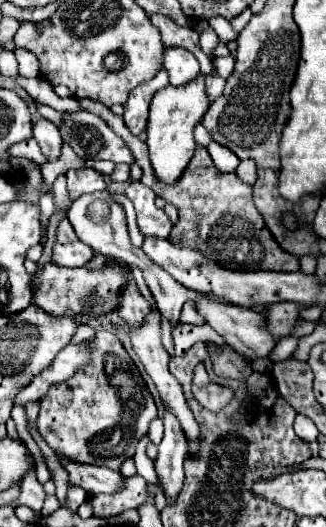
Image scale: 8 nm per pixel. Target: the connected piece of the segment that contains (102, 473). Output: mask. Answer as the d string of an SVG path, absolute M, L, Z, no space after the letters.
M55 451L59 457L61 467L67 471L69 475L69 485L77 485L83 487L87 495L99 495L99 493L115 493L123 487L123 473L121 471L111 471L107 467L101 465L85 465L85 463L77 463L71 461L69 457L65 457L61 451Z

